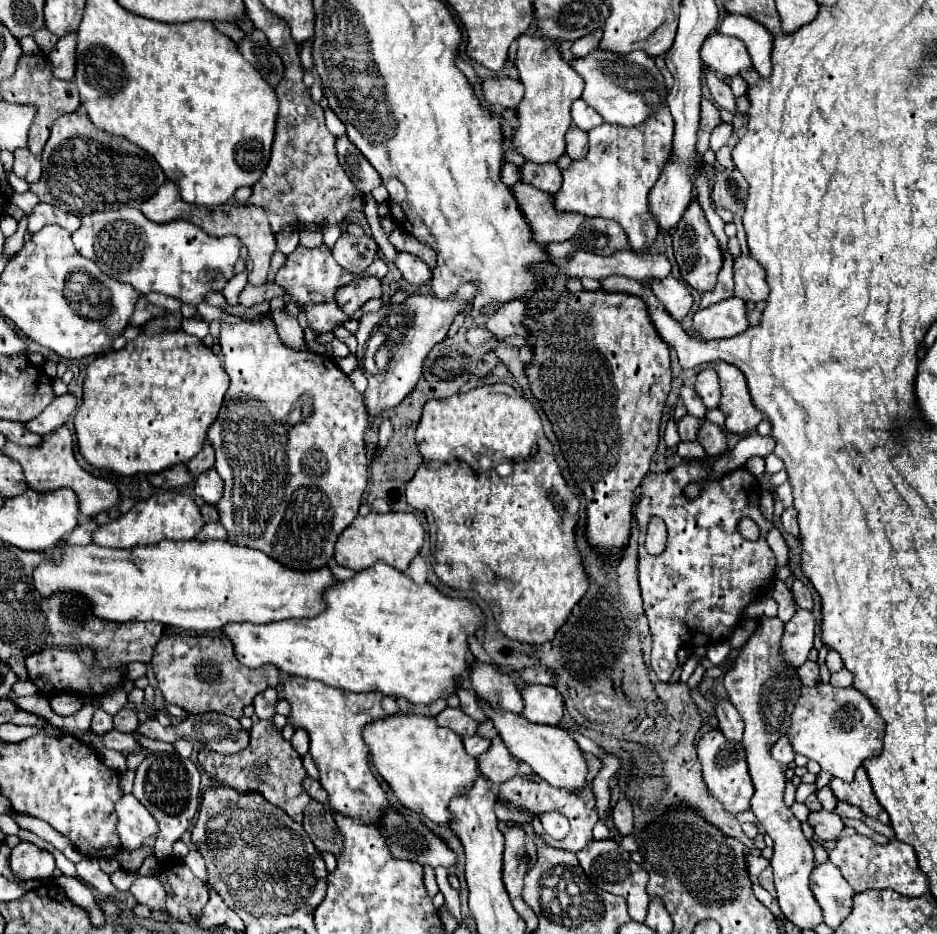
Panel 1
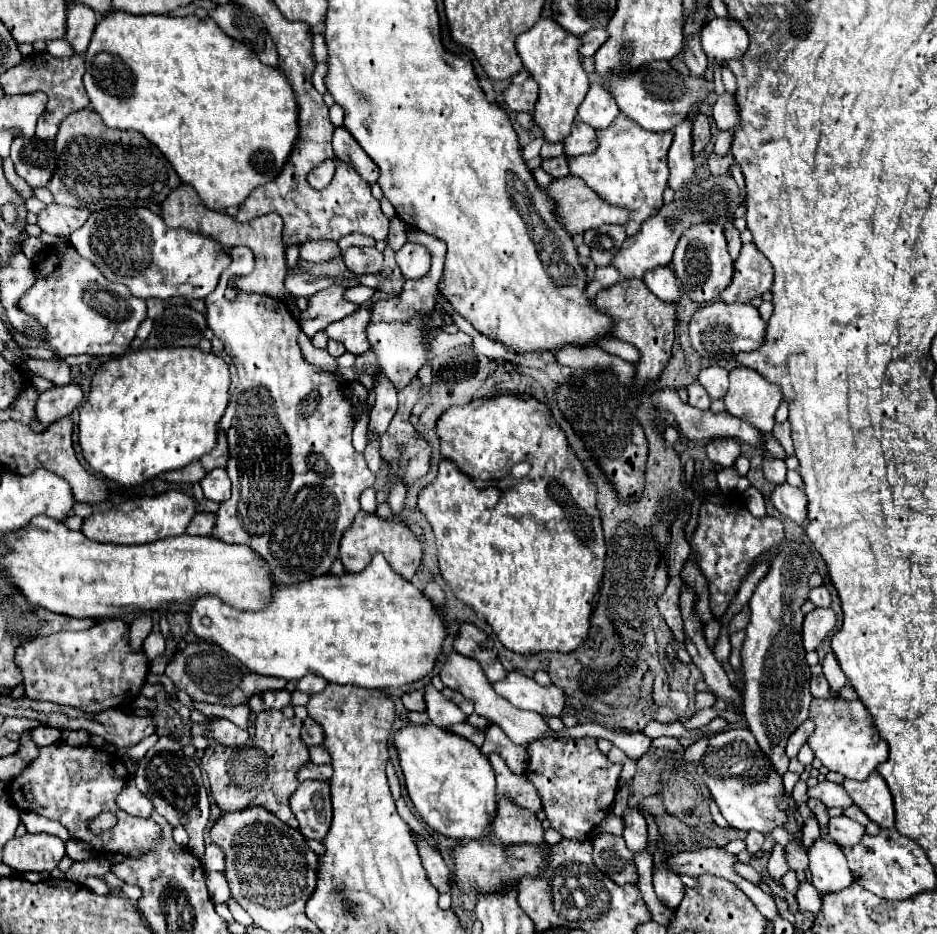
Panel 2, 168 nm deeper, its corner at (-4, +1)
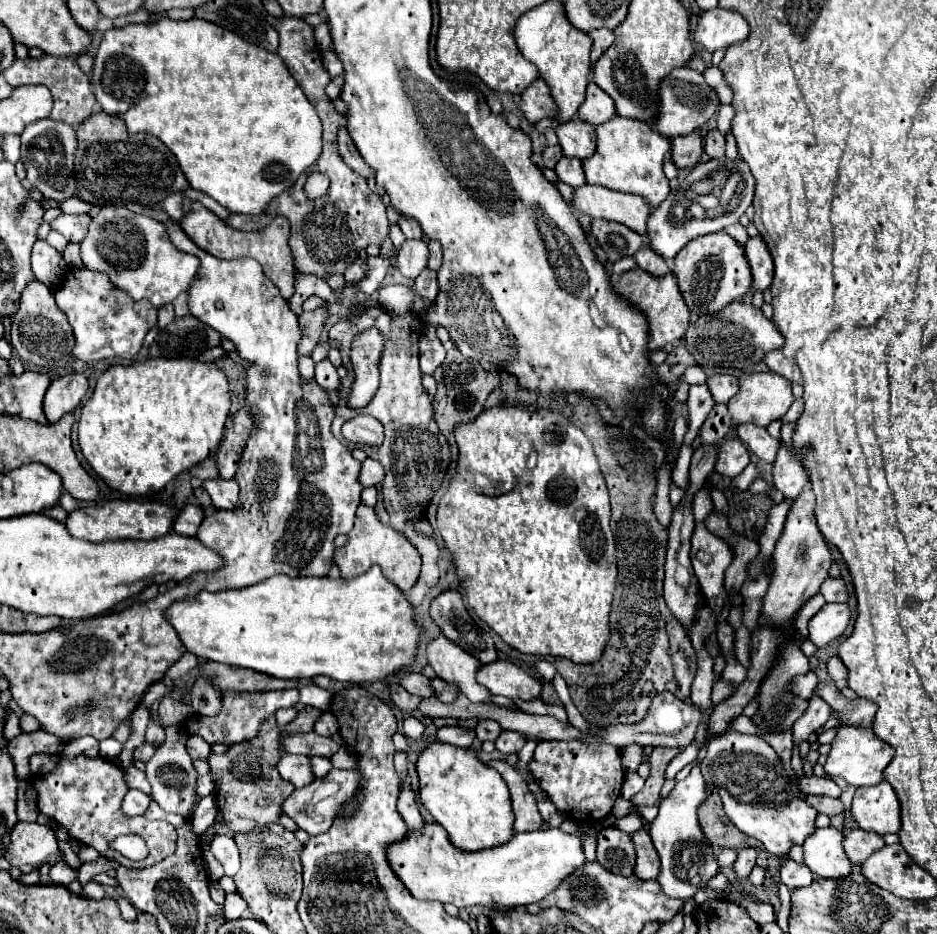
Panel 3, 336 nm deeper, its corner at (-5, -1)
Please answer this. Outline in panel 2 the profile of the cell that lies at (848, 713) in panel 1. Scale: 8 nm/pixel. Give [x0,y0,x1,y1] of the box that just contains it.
[807,697,889,781]

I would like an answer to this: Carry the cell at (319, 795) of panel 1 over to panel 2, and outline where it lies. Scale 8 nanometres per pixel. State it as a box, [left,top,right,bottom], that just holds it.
[297,765,333,781]

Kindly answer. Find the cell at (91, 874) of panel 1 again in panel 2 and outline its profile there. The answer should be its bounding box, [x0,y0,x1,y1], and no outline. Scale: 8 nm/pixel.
[20,811,70,843]

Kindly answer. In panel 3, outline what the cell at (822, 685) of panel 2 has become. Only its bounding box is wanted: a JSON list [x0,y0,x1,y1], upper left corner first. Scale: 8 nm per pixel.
[816,683,878,727]

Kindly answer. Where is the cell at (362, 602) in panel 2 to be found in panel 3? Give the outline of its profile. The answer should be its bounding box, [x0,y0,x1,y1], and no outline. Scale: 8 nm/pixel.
[166,565,420,683]

